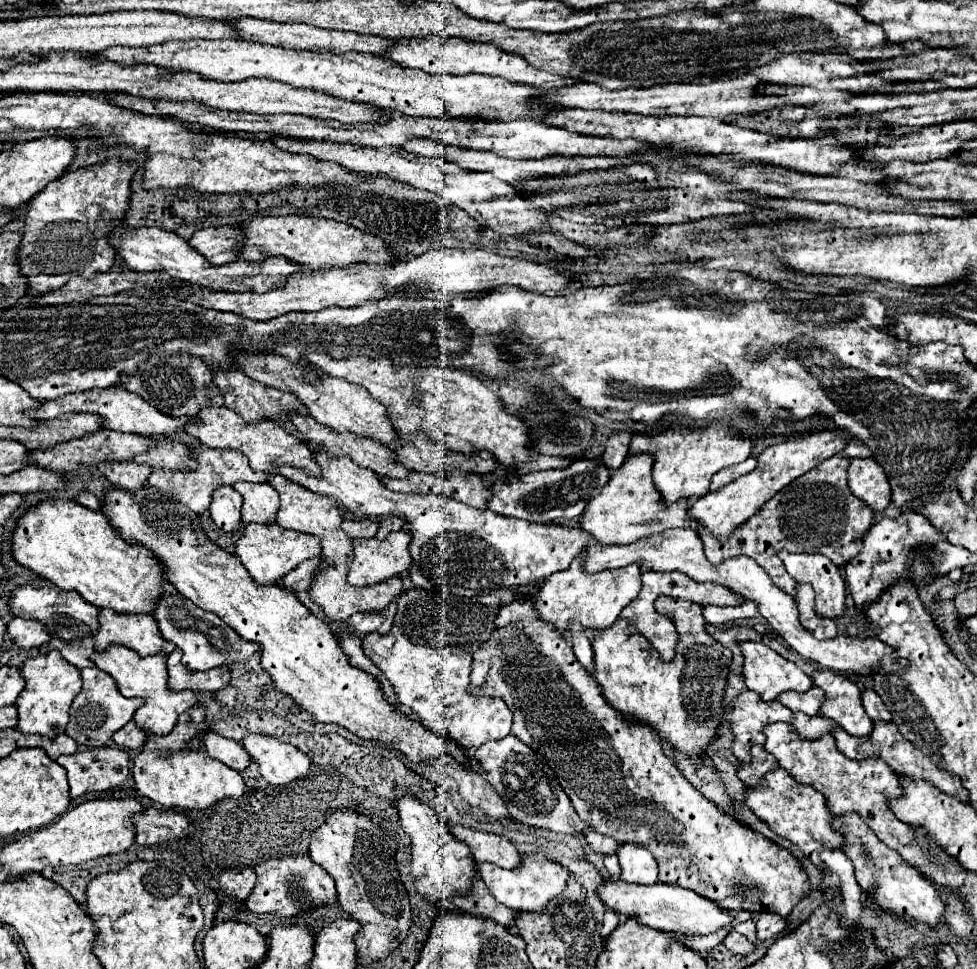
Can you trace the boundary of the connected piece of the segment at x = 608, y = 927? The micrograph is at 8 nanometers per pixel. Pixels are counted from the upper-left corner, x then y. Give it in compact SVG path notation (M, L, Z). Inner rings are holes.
M606 913L604 915L604 925L602 925L602 939L606 941L606 937L618 927L618 923L620 923L620 917L616 917L614 913Z

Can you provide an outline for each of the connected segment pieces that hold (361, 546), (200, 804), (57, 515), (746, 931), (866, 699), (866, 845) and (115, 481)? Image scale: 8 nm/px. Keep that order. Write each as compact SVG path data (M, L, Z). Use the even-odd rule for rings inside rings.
M404 531L390 533L384 541L376 537L354 539L354 559L348 569L348 583L364 587L404 573L412 563L408 545L410 535Z
M194 705L182 713L172 733L162 737L148 735L132 767L134 783L140 795L152 799L154 803L160 803L164 809L180 809L180 811L206 809L226 797L240 799L244 795L244 781L238 771L208 757L202 749L186 747L186 743L190 741L188 733L206 733L206 731L208 731L206 709L204 705Z
M44 499L30 507L16 523L12 533L12 557L22 567L50 579L62 591L76 591L80 597L96 607L110 607L116 613L154 613L156 601L164 591L164 569L160 561L144 545L128 545L120 539L116 529L100 511L92 511L74 501Z
M750 919L750 921L744 921L744 923L738 923L734 929L736 929L738 933L742 933L744 937L748 937L748 941L756 943L756 927L754 927L754 921L752 921L752 919Z
M872 689L862 691L862 707L872 721L892 721L892 717L890 717L888 709L884 707L882 699Z
M848 811L844 815L832 813L832 829L844 835L844 853L850 857L856 869L856 881L864 893L872 893L876 903L882 909L904 915L906 919L918 919L928 925L938 925L944 921L944 903L940 901L936 889L928 879L920 875L918 869L908 865L894 849L884 845L870 827L864 825L864 819L856 811Z
M104 461L98 465L100 473L118 489L136 491L148 479L152 467L134 461Z

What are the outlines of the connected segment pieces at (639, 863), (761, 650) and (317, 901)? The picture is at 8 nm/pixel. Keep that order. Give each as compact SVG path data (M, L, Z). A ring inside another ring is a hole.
M620 845L618 859L622 867L622 881L638 885L654 885L658 881L656 859L646 849L640 849L638 845Z
M744 641L744 643L740 643L740 649L744 655L744 669L742 669L744 683L748 689L756 691L762 697L762 701L774 701L784 691L808 691L812 687L812 679L802 669L798 669L792 661L780 657L768 645Z
M308 853L304 855L282 855L280 859L270 859L254 867L256 887L246 901L246 907L254 913L270 913L276 917L296 917L314 911L322 905L336 903L336 889L332 877L316 865Z

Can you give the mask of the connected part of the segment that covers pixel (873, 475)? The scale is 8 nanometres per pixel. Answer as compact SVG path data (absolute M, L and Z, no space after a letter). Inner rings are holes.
M872 457L850 461L848 485L852 493L876 513L882 513L892 501L888 475Z

